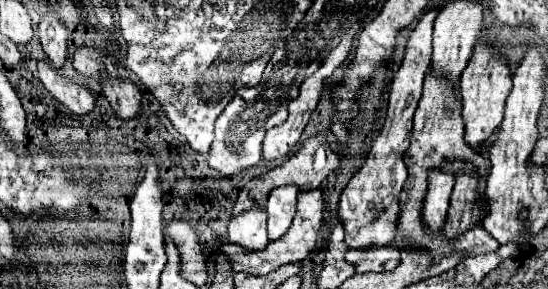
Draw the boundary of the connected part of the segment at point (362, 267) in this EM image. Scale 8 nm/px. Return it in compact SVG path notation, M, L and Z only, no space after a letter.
M371 247L371 249L349 249L345 261L355 265L355 273L381 273L391 271L399 263L399 249L395 247Z

